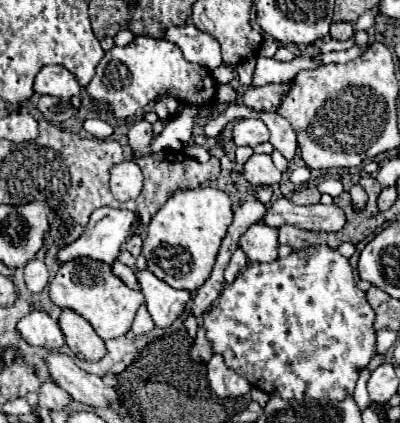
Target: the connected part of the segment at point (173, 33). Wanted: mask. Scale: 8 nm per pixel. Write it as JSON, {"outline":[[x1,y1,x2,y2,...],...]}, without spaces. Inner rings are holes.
{"outline":[[188,22,184,26,168,28,164,32,164,38,174,42,182,50,182,54,188,62,196,62,196,64,208,68,210,72,214,68,222,66,218,42,210,34,200,32,192,22]]}

